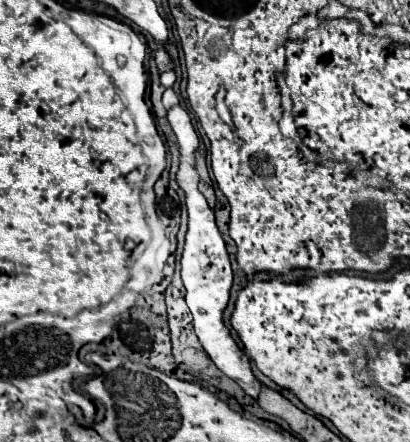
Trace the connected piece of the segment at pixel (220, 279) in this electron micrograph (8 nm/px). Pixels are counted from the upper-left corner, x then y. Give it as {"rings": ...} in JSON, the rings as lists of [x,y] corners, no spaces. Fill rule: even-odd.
{"rings":[[[180,106],[168,110],[168,122],[180,146],[178,184],[186,192],[186,206],[188,206],[188,234],[186,234],[186,244],[184,244],[180,264],[182,264],[182,282],[186,288],[186,304],[194,316],[194,330],[202,348],[218,366],[218,370],[222,370],[228,378],[238,382],[246,394],[256,398],[260,392],[260,382],[254,378],[250,370],[248,356],[238,348],[238,344],[230,336],[230,330],[224,324],[224,308],[228,304],[228,292],[232,288],[232,268],[226,252],[226,244],[214,222],[214,212],[210,210],[206,198],[198,192],[198,174],[194,170],[194,156],[192,156],[194,150],[198,148],[198,136],[192,128],[192,120],[188,112]]]}

